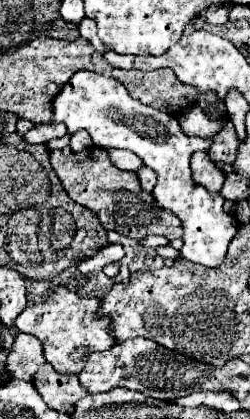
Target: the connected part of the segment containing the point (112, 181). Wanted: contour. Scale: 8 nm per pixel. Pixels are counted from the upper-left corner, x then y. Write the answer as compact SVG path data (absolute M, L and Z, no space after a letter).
M92 147L92 149L84 149L80 153L68 155L64 157L62 153L50 153L50 163L52 169L56 171L64 191L68 193L68 197L74 203L80 203L88 209L92 209L100 223L104 225L104 229L116 231L120 235L126 235L130 239L144 239L148 235L162 235L166 239L178 239L182 237L184 229L180 219L176 219L176 215L172 215L170 211L158 209L156 207L156 199L148 197L144 199L144 195L138 195L142 191L136 173L128 173L128 171L120 171L118 167L114 167L114 163L108 159L108 153L100 147Z

